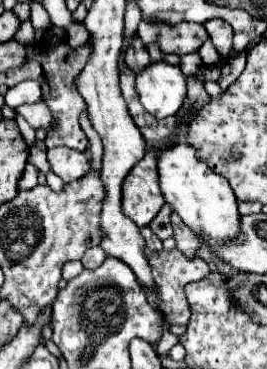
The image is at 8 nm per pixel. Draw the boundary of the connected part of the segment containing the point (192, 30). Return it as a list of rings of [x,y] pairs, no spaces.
[[[145,21],[139,23],[137,35],[141,41],[159,43],[163,53],[187,55],[197,53],[201,45],[207,41],[207,31],[203,25],[197,23],[177,23],[177,25],[149,25]]]

